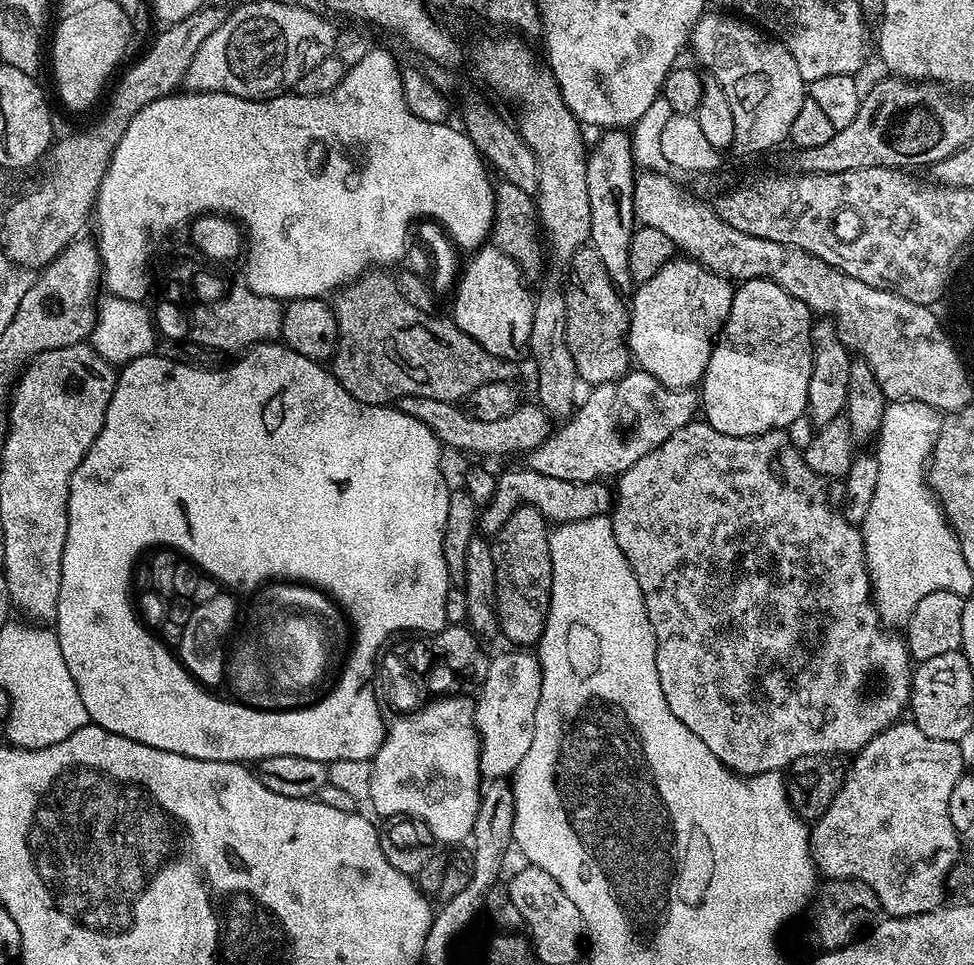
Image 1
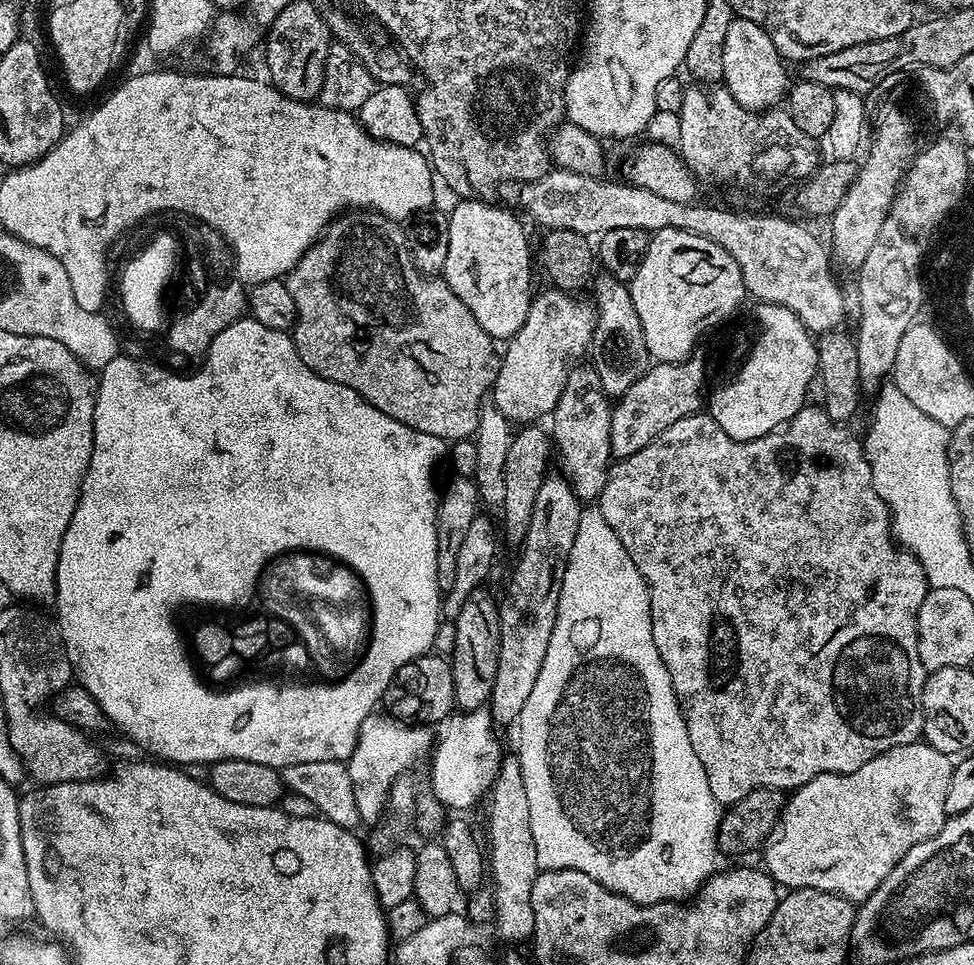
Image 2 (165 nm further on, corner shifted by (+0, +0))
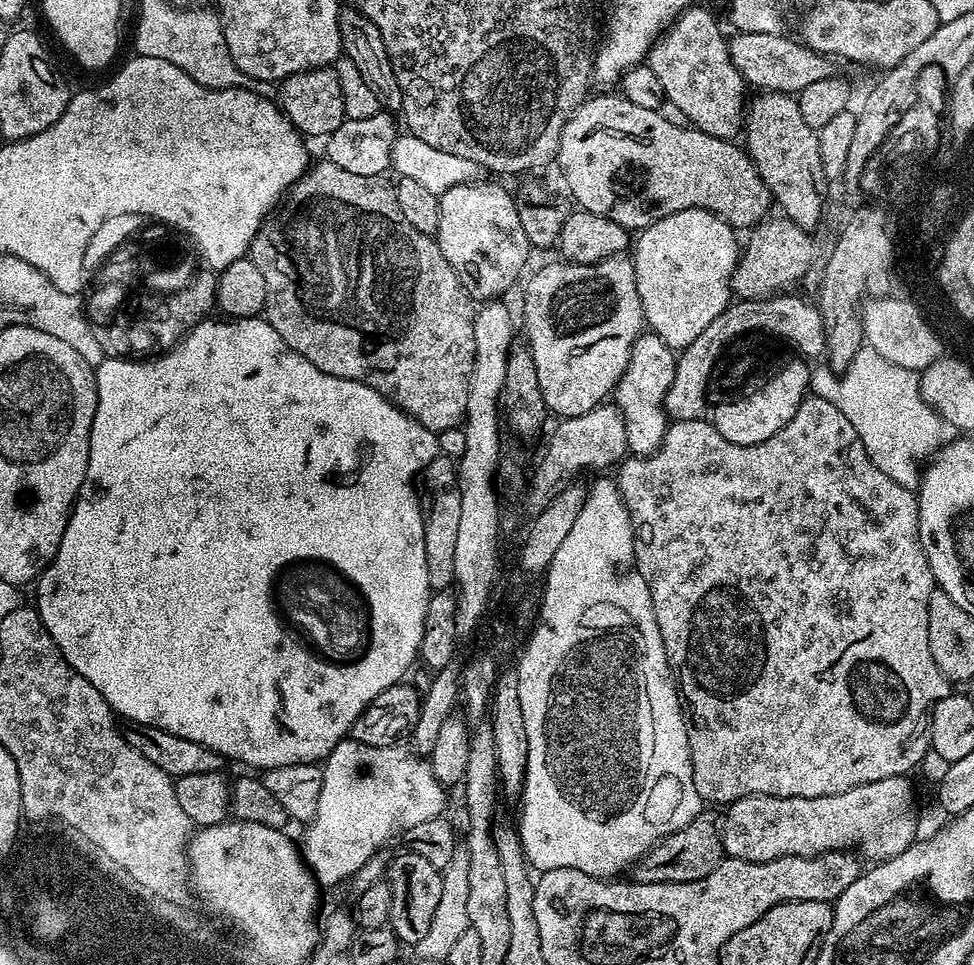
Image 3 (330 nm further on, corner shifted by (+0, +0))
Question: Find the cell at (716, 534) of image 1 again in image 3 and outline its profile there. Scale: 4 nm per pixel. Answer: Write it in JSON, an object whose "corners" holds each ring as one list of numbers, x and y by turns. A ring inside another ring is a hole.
{"corners":[[807,395,798,406,798,414,778,430,778,434,770,434,766,442,758,442,754,446,738,446,722,438,712,424,711,419,677,420,669,423,662,446,652,456,629,455,619,465,620,473,614,476,622,502,632,520,632,537,634,538,635,569,646,582,650,590,650,602,654,606,654,618,658,622,658,630,662,634,662,646,666,650,668,664,672,668,677,689,682,701,684,725,690,746,692,773,694,774,694,790,698,790,701,801,727,806,738,798,747,796,793,796,794,798,822,798,830,794,842,794,846,790,854,790,854,786,862,786,866,782,878,782,882,778,903,776,911,773,911,768,930,752,930,713,932,707,942,698,950,694,950,682,938,670,938,662,934,662,934,654,930,654,930,630,928,629,928,603,930,594,937,591,936,579,932,577,930,566,926,562,926,554,922,550,920,531,918,530,917,493,911,488,898,486,894,478,882,474,874,462,866,454,866,446,862,446,862,438,858,438,858,430,850,426,846,414,834,406,834,402,826,402,821,396]]}

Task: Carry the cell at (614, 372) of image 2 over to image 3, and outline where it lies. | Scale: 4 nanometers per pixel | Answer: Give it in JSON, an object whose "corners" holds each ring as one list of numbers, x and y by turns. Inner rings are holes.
{"corners":[[651,330,641,332,630,350,630,362,626,362,626,370,616,384,614,403,626,422,626,442,628,443,628,452,631,455,652,456,662,446,664,435,670,423,670,417,664,410,664,399,666,398,666,390,670,390,670,382,674,382,676,357,677,353]]}

